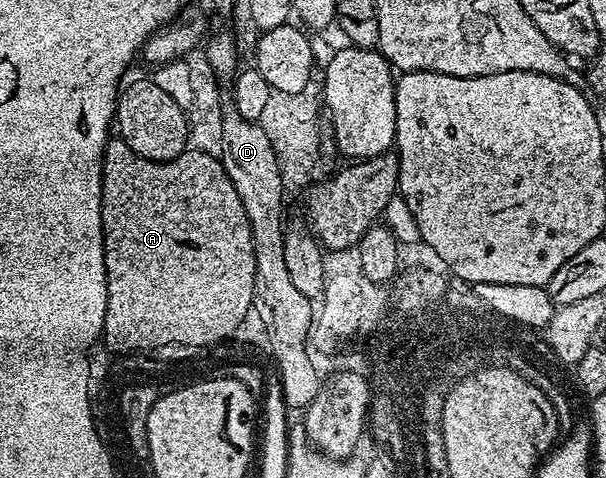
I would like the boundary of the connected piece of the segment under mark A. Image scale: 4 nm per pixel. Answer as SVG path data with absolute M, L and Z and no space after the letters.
M119 138L110 139L101 159L101 228L105 232L105 274L110 278L110 303L108 317L109 344L113 348L145 348L145 345L165 344L165 341L197 344L202 350L234 335L236 327L253 307L255 290L255 246L251 242L251 222L239 194L225 173L218 157L187 150L179 158L160 164L143 158Z

